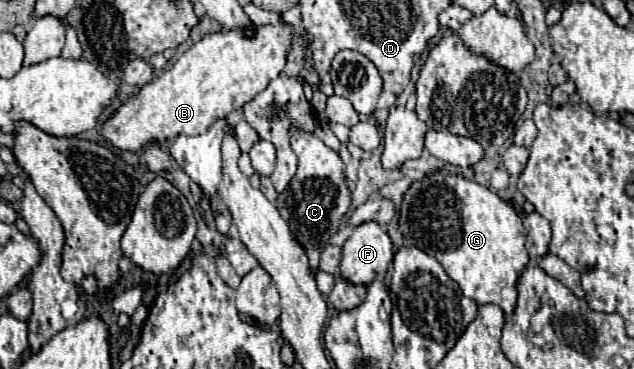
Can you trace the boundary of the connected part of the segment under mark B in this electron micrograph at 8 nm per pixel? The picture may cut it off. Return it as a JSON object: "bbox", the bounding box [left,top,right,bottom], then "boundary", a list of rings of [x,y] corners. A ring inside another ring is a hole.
{"bbox":[102,20,292,150],"boundary":[[[278,20],[276,24],[254,24],[250,26],[250,32],[252,34],[248,36],[246,28],[234,28],[206,34],[202,40],[192,44],[168,72],[162,72],[154,82],[142,86],[136,96],[122,104],[120,110],[104,122],[102,134],[120,150],[138,150],[148,142],[172,140],[178,134],[196,136],[200,132],[206,132],[216,120],[226,118],[232,110],[242,108],[258,92],[262,92],[270,80],[274,80],[282,72],[282,68],[286,66],[288,52],[292,48],[290,28],[282,20]]]}

